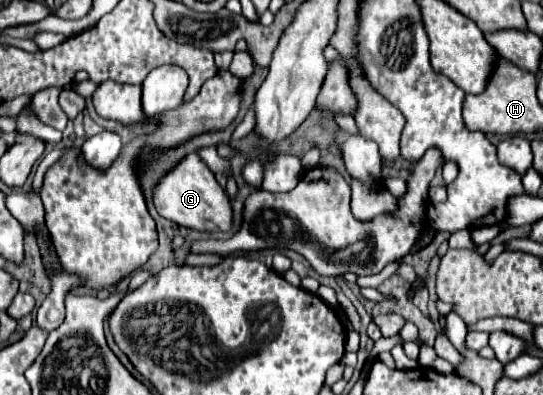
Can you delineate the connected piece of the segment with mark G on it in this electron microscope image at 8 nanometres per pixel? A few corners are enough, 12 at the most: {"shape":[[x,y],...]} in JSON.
{"shape":[[197,153],[153,189],[161,217],[229,231],[227,193]]}

